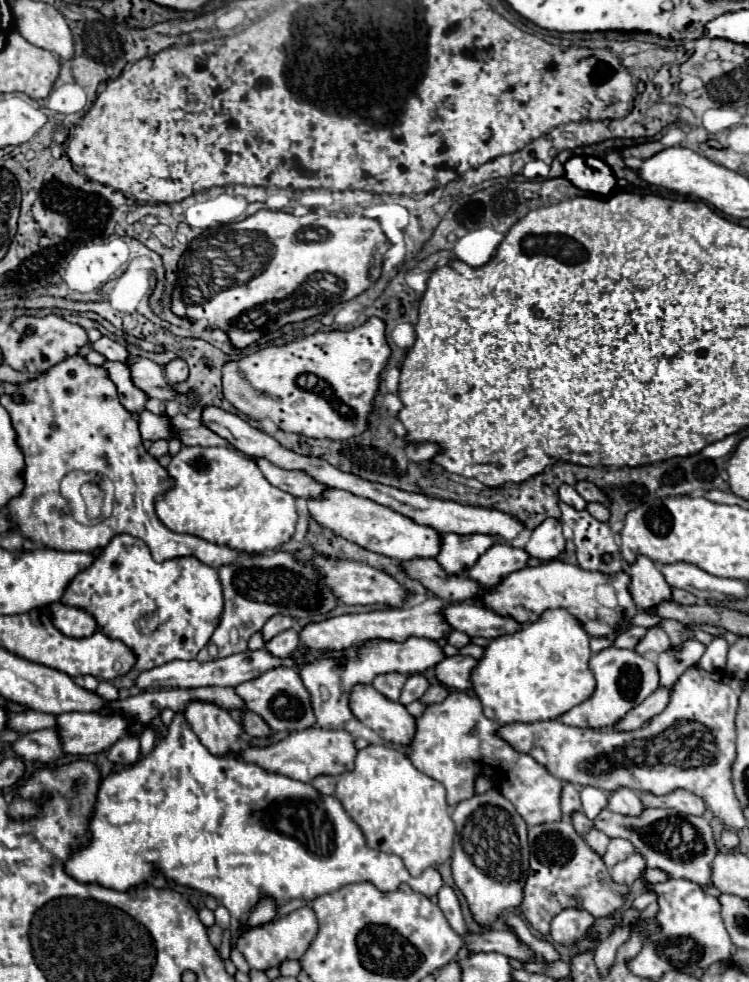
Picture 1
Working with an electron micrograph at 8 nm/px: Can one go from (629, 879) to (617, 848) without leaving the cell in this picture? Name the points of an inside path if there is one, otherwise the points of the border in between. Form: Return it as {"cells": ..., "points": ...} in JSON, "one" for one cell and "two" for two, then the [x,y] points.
{"cells":"two","points":[[609,869],[612,869],[616,864],[618,864],[618,862],[623,862],[624,860],[626,860],[628,856],[631,856],[634,853],[635,849]]}

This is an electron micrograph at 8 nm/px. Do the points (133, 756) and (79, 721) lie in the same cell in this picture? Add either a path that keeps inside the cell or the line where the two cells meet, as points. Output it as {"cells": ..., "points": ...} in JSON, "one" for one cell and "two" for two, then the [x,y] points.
{"cells":"two","points":[[106,753],[118,740],[132,734]]}

